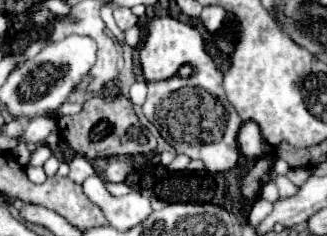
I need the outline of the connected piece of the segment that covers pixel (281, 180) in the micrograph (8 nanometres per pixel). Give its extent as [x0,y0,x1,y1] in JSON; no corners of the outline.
[274,176,298,197]

